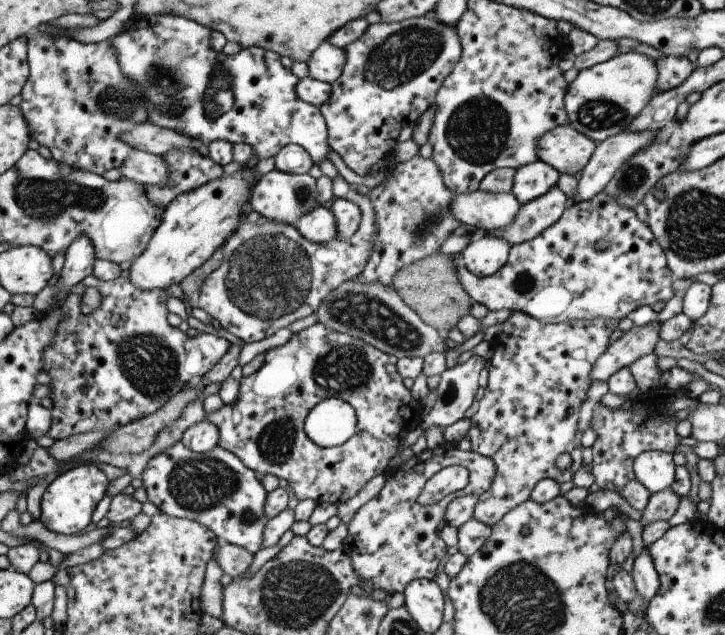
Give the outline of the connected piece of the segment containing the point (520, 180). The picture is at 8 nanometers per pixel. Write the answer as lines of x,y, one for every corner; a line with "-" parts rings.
537,160
516,168
510,192
523,204
555,187
559,176
554,168

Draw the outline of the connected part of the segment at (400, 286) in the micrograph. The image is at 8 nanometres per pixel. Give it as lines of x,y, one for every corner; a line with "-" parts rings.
437,253
427,255
414,263
401,267
393,275
390,286
399,295
399,298
417,313
417,316
430,327
433,327
442,337
456,326
457,321
469,315
473,301
459,284
451,255

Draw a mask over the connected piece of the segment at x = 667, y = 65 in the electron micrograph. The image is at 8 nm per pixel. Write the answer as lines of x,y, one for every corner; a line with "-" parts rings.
664,55
653,62
658,72
656,76
657,93
679,86
694,69
693,64
685,56

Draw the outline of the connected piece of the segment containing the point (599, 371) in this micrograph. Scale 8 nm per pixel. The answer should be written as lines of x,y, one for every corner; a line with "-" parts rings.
651,321
643,326
633,326
616,340
609,343
605,352
594,360
590,370
590,379
606,381
620,368
628,367
638,358
653,353
659,340
658,330
661,323

